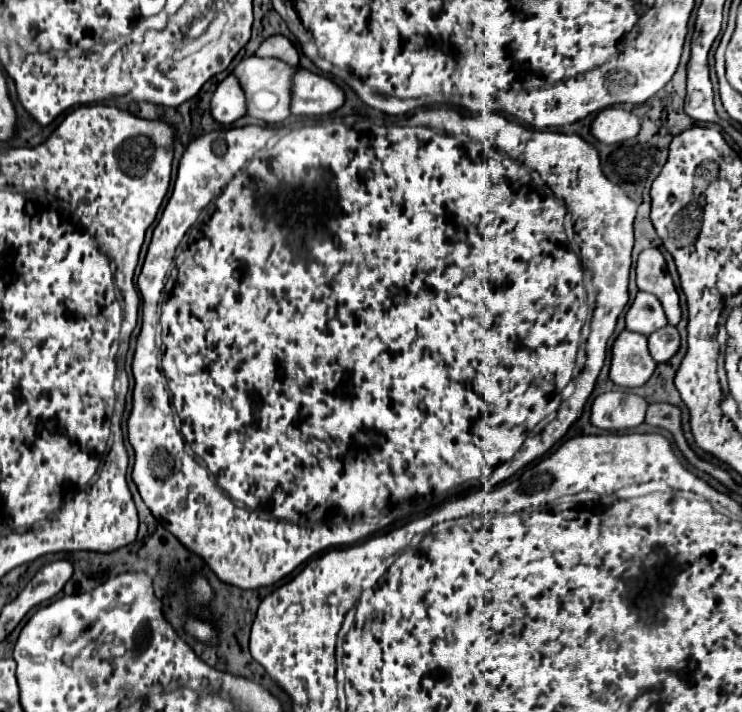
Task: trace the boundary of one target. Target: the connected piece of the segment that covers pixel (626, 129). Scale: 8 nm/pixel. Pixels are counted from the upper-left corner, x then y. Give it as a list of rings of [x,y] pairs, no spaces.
[[[607,107],[607,109],[599,111],[595,121],[591,123],[591,133],[601,143],[627,141],[639,133],[639,119],[631,111]]]

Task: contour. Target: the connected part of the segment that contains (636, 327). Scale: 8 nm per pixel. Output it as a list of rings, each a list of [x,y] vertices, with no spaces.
[[[645,291],[637,293],[635,301],[631,303],[631,307],[625,315],[625,321],[627,321],[629,331],[641,333],[641,335],[651,335],[653,331],[667,325],[667,319],[665,319],[659,299]]]

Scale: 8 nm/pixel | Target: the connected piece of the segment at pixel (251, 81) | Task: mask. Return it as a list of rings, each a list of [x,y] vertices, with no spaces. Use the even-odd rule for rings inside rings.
[[[247,57],[235,67],[235,75],[241,81],[241,87],[247,95],[247,115],[257,117],[265,123],[281,123],[291,115],[291,79],[299,67],[287,65],[277,59]]]

